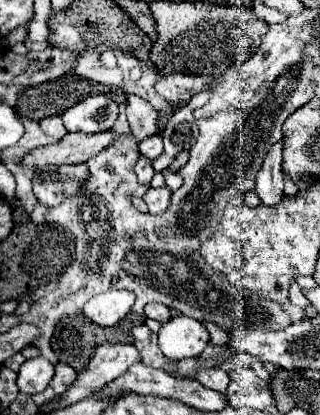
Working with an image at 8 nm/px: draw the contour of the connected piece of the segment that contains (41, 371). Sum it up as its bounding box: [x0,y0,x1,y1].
[18,356,54,394]

